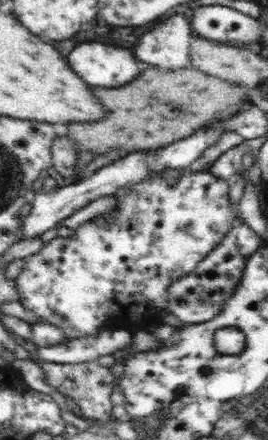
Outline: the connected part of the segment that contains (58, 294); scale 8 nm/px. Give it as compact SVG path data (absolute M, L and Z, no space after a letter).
M190 167L180 170L168 170L156 175L150 176L147 180L140 182L139 184L130 186L130 188L121 189L116 192L114 196L120 199L120 202L116 207L106 213L104 216L98 216L92 220L80 225L76 230L76 233L72 238L59 238L55 237L49 243L45 244L44 248L40 250L36 255L28 257L24 268L20 274L18 274L16 280L16 290L18 290L19 302L29 312L34 312L44 324L50 324L58 327L58 329L64 332L66 340L79 339L87 337L88 335L97 335L102 329L108 329L112 327L120 327L128 331L147 328L148 325L159 324L160 316L162 314L170 314L168 309L167 296L169 286L176 279L191 273L196 265L216 249L218 245L222 243L222 240L228 236L228 231L232 228L232 225L236 223L236 220L243 220L236 216L232 212L229 202L229 186L228 180L223 180L220 177L216 177L206 171L192 172Z

